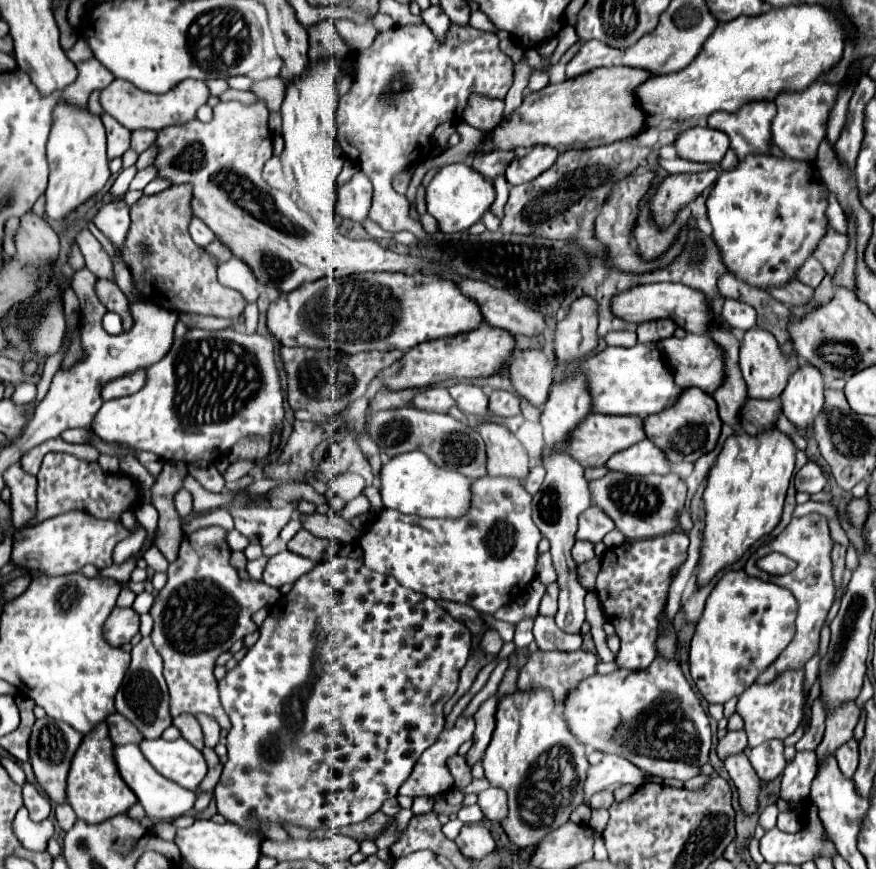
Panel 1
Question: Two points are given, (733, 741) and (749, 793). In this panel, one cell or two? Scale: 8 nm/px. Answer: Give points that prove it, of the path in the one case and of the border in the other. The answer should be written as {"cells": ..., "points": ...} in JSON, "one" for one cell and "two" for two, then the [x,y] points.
{"cells":"two","points":[[724,761],[726,761],[730,756],[740,755],[742,752],[745,752]]}

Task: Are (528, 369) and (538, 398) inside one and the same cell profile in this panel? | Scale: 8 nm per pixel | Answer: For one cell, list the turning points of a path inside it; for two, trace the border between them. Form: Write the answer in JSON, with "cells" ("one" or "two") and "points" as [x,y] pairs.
{"cells":"one","points":[[536,382]]}

